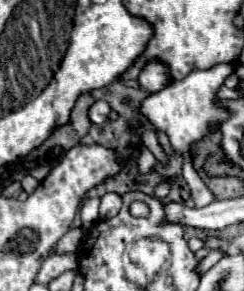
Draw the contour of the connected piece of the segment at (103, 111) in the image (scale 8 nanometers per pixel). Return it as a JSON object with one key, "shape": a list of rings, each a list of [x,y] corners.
{"shape":[[[96,101],[96,103],[90,107],[88,115],[90,115],[90,121],[92,121],[92,123],[102,125],[104,121],[108,121],[110,111],[112,111],[112,109],[110,109],[110,105],[108,105],[106,101]]]}

